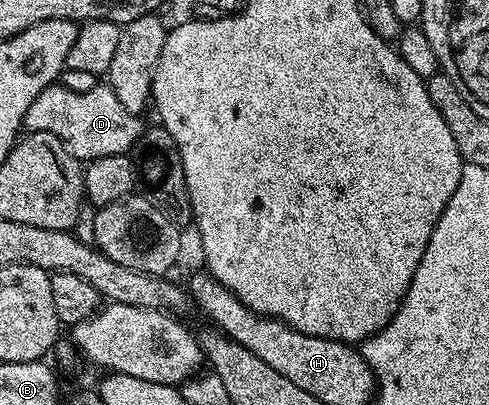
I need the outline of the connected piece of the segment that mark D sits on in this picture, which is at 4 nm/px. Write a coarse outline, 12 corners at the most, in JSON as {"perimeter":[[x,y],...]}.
{"perimeter":[[52,85],[23,127],[76,159],[128,154],[145,130],[109,89]]}

